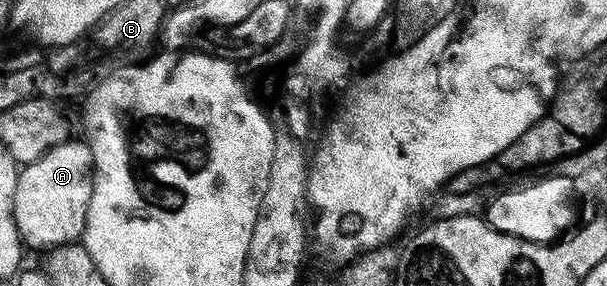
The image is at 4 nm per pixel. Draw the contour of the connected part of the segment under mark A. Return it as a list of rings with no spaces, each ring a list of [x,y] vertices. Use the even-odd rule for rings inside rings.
[[[76,140],[64,141],[58,147],[46,151],[46,155],[42,155],[42,159],[23,166],[19,170],[20,178],[16,188],[16,226],[20,231],[20,240],[29,250],[51,251],[58,245],[70,245],[83,238],[90,199],[94,195],[96,160],[92,154],[91,144],[87,140]]]

